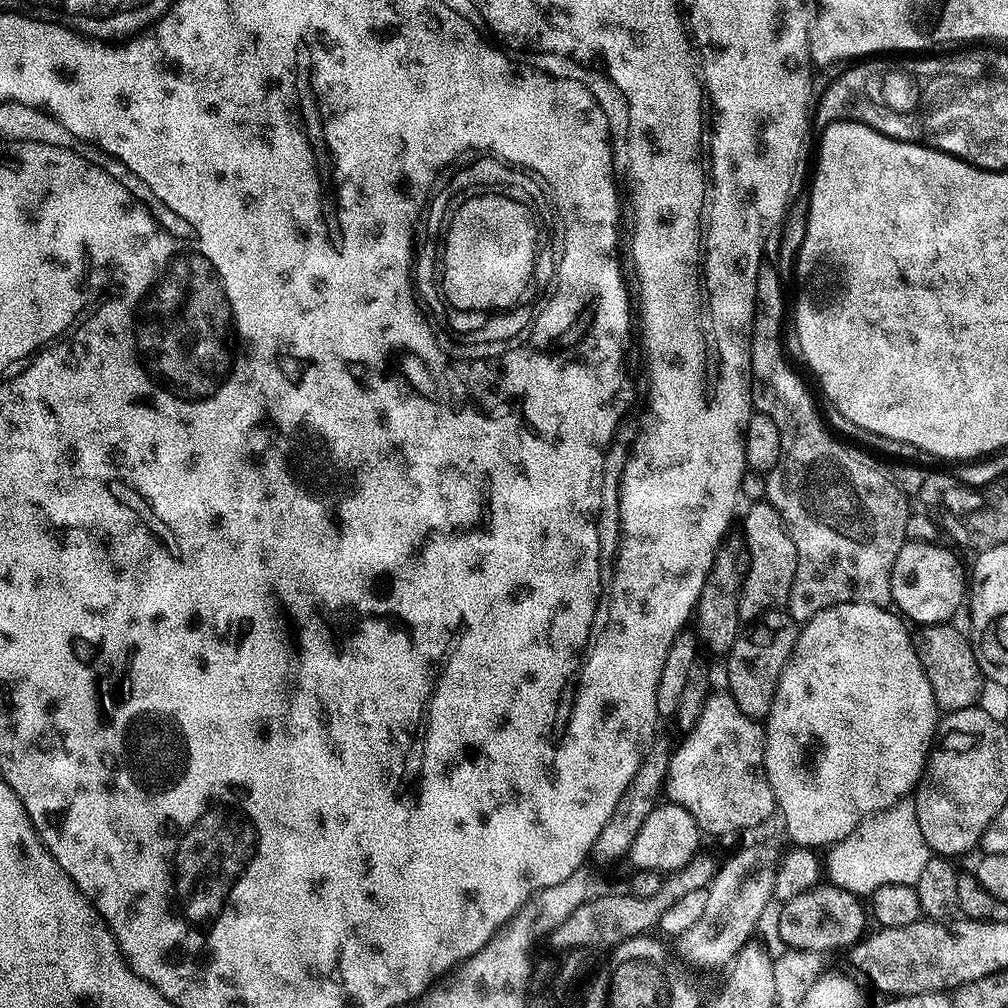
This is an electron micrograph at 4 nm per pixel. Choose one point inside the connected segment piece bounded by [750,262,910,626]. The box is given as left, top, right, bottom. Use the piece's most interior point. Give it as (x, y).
(847, 520)

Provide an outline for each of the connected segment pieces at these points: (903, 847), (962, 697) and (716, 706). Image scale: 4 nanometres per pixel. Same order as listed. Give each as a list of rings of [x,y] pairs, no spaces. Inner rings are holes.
[[[905,798],[886,810],[878,810],[860,822],[846,838],[827,849],[826,876],[842,890],[850,890],[861,898],[871,897],[878,886],[906,884],[915,886],[930,855],[926,838],[918,826],[916,801]]]
[[[952,622],[925,624],[914,632],[918,662],[922,662],[926,678],[930,678],[937,709],[944,714],[973,707],[986,685],[986,677],[980,670],[980,663],[976,661],[976,650],[971,639],[965,633],[963,636],[954,625]]]
[[[727,690],[720,692],[713,691],[708,697],[706,706],[702,710],[702,714],[698,718],[698,722],[687,733],[688,738],[681,742],[680,746],[670,755],[670,766],[668,767],[668,777],[664,783],[664,792],[667,799],[673,804],[682,806],[692,815],[698,822],[701,833],[712,836],[728,836],[731,832],[744,832],[747,828],[756,828],[759,824],[764,824],[773,815],[777,815],[778,809],[776,799],[774,798],[774,790],[770,786],[770,782],[764,777],[764,734],[766,728],[761,721],[752,720],[746,714],[742,714],[742,710],[738,710],[738,702],[734,702],[734,698]]]

